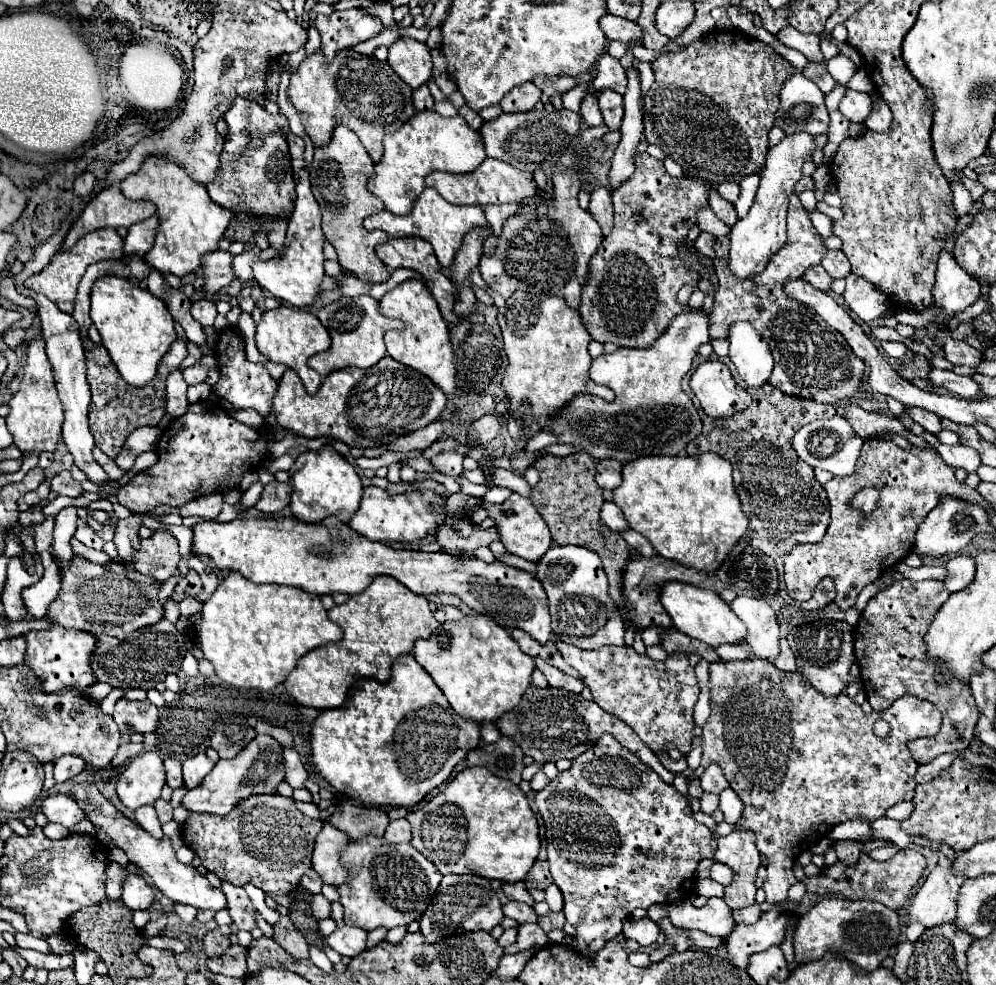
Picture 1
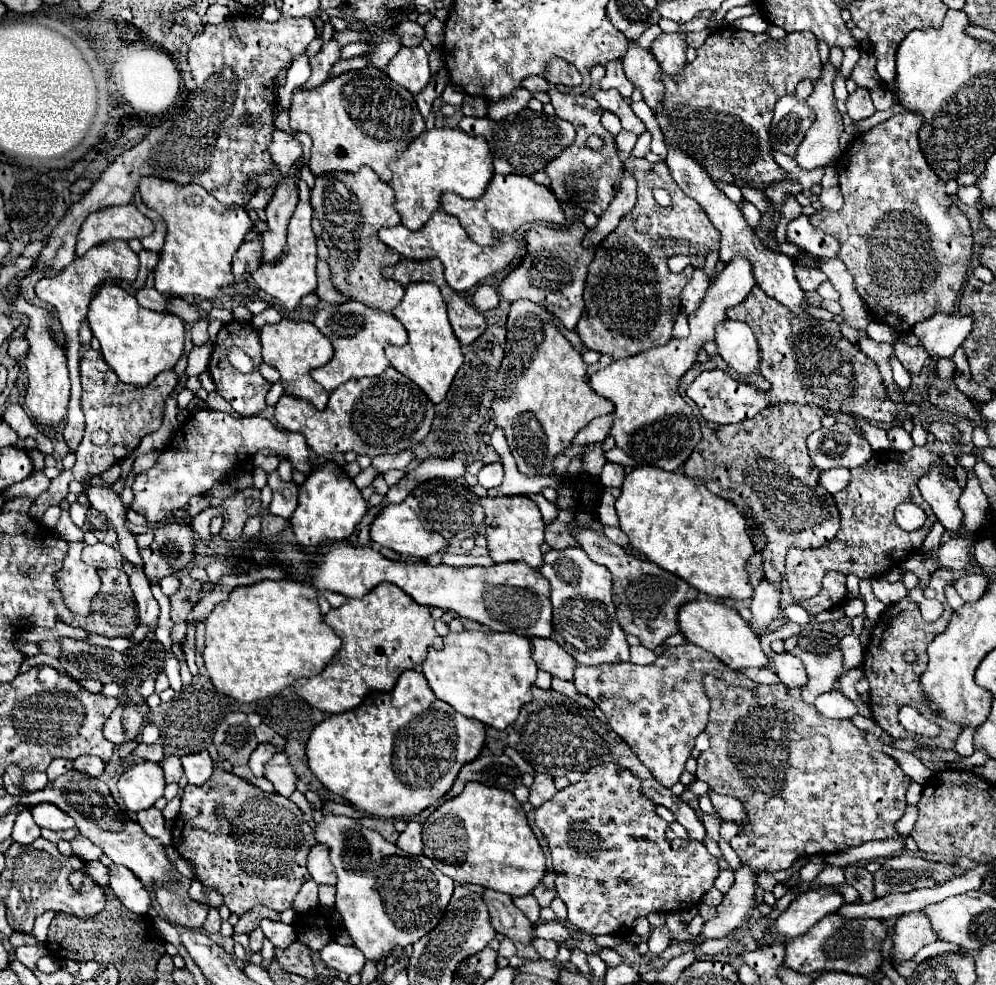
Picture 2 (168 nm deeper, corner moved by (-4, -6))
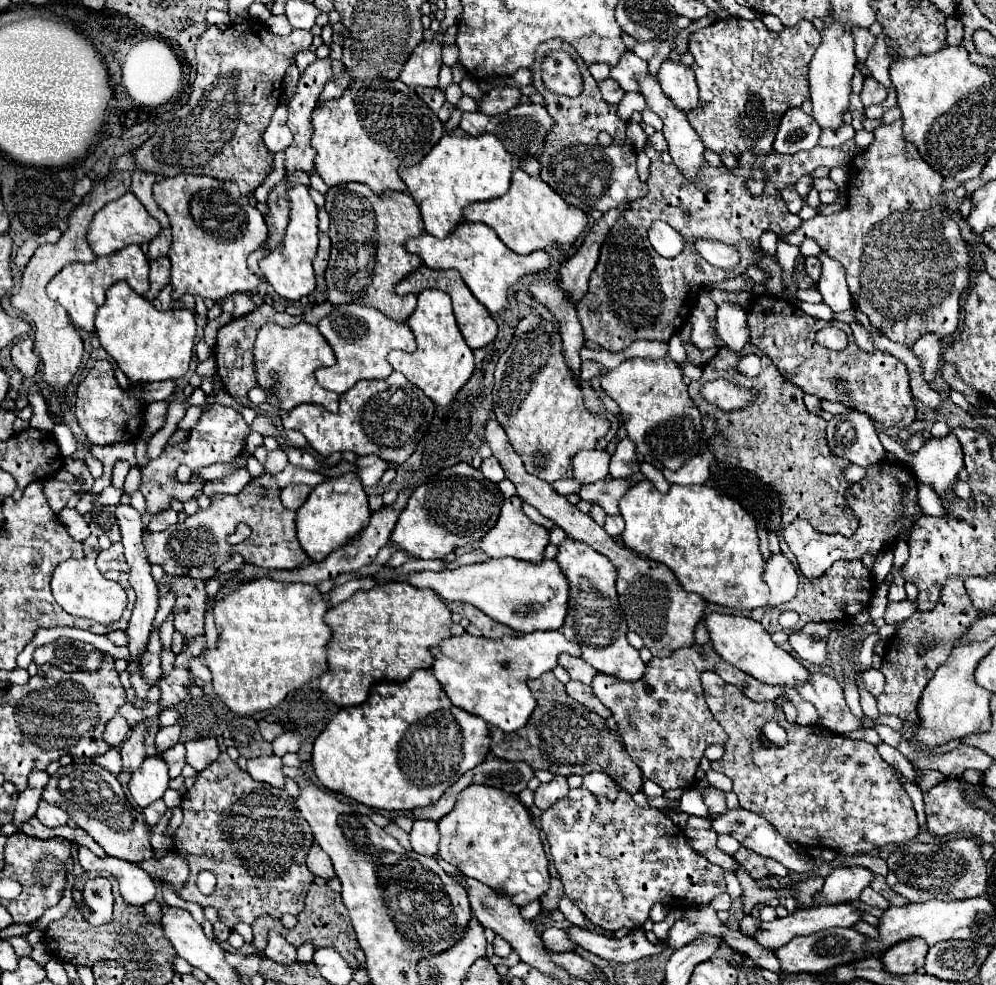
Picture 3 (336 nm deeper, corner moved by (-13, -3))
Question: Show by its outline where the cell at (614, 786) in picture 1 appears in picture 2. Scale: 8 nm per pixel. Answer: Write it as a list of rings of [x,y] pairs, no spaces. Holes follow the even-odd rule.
[[[617,764],[595,766],[595,768],[591,768],[591,770],[587,770],[583,774],[583,782],[577,782],[577,784],[571,784],[571,786],[559,790],[549,802],[545,802],[543,806],[539,806],[535,810],[535,824],[541,828],[541,832],[545,836],[545,842],[549,846],[551,862],[553,862],[553,872],[557,874],[557,880],[555,880],[557,894],[559,894],[559,898],[565,902],[565,906],[569,910],[569,922],[577,930],[583,930],[583,932],[587,932],[591,936],[597,936],[597,934],[615,934],[619,938],[625,938],[625,936],[629,936],[633,932],[633,922],[639,916],[647,916],[651,912],[663,912],[665,914],[665,912],[673,912],[673,910],[677,910],[677,912],[691,910],[691,908],[695,908],[701,902],[703,894],[709,892],[709,888],[713,888],[713,880],[719,874],[719,864],[707,852],[707,848],[703,844],[695,842],[695,840],[677,838],[673,834],[673,830],[669,828],[669,824],[655,814],[655,804],[651,800],[647,800],[645,796],[641,796],[639,788],[641,788],[641,780],[635,778],[629,770],[619,768]]]

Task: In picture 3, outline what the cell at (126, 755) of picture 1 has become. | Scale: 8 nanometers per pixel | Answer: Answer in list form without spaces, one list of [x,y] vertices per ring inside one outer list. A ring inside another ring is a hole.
[[[172,725],[172,727],[162,727],[158,733],[156,733],[156,749],[158,753],[164,753],[168,751],[170,747],[174,747],[178,743],[178,737],[180,737],[180,725]]]

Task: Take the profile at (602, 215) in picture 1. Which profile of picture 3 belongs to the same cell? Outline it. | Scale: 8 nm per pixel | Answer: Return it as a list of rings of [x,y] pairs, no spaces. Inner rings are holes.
[[[552,39],[552,41],[546,41],[538,47],[536,61],[530,69],[534,73],[534,87],[546,99],[546,109],[556,121],[554,129],[548,133],[546,149],[542,151],[542,157],[538,159],[542,165],[540,177],[554,191],[558,191],[560,197],[566,199],[566,203],[582,209],[584,213],[588,213],[588,209],[598,209],[598,211],[606,213],[608,209],[626,205],[630,199],[644,197],[648,193],[648,187],[638,177],[634,149],[628,145],[612,145],[612,147],[600,147],[598,145],[598,133],[600,131],[610,133],[614,139],[624,139],[626,137],[626,121],[618,119],[616,105],[610,105],[602,99],[598,83],[590,75],[586,63],[580,59],[580,55],[570,45],[566,45],[564,41]],[[558,49],[566,51],[576,61],[576,65],[582,73],[584,91],[578,97],[564,97],[564,95],[550,93],[550,89],[544,87],[542,73],[538,73],[542,69],[546,55],[550,51],[558,51]]]

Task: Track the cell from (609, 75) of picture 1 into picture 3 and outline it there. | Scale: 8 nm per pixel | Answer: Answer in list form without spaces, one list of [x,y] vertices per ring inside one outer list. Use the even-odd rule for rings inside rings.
[[[626,51],[622,55],[622,61],[610,69],[610,77],[620,83],[624,91],[638,91],[638,75],[648,71],[648,63],[642,61],[636,53]]]

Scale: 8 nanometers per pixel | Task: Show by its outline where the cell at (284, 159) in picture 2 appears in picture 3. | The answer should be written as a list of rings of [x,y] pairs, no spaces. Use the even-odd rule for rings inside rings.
[[[278,105],[278,109],[274,111],[274,117],[268,125],[268,129],[264,131],[262,139],[266,143],[266,147],[272,151],[272,153],[278,153],[278,151],[286,151],[294,139],[292,139],[292,133],[286,125],[286,117],[288,117],[288,109],[286,105]]]

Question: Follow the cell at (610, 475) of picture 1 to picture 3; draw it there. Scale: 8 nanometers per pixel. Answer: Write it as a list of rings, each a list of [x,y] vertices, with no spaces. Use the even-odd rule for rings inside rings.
[[[626,437],[618,443],[616,453],[612,455],[610,461],[610,475],[614,479],[626,479],[638,471],[638,459],[636,459],[636,447],[634,443]]]

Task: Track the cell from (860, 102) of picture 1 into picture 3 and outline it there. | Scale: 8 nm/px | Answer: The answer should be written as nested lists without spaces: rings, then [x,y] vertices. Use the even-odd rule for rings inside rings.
[[[866,77],[864,81],[864,89],[860,93],[862,105],[870,107],[870,105],[880,105],[886,99],[886,89],[882,89],[882,85],[878,85],[878,81],[874,81],[872,77]]]

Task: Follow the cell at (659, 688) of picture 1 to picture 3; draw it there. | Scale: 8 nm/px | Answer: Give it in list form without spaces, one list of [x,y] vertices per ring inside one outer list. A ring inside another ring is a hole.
[[[710,643],[680,647],[672,655],[662,659],[654,657],[646,665],[644,677],[636,681],[622,681],[608,673],[596,673],[592,681],[596,697],[612,711],[612,717],[616,719],[618,733],[624,739],[626,751],[642,769],[644,777],[658,783],[664,791],[692,787],[694,773],[704,755],[704,749],[712,743],[724,745],[726,741],[724,729],[716,723],[704,699],[700,683],[700,675],[704,671],[716,671],[722,679],[744,689],[744,693],[748,693],[748,697],[754,697],[754,701],[758,703],[774,701],[784,695],[780,687],[756,681],[756,677],[728,665],[712,649]]]

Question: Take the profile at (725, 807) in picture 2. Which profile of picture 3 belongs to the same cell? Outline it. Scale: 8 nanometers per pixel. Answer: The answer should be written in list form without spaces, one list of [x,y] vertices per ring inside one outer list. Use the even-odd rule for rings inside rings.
[[[738,807],[738,809],[726,809],[722,815],[718,815],[718,819],[712,821],[712,825],[714,825],[714,829],[718,833],[730,833],[730,835],[738,837],[738,841],[744,847],[748,847],[748,849],[752,849],[752,851],[756,851],[760,855],[766,855],[766,857],[772,857],[772,859],[780,861],[790,871],[806,873],[806,871],[812,871],[814,869],[812,857],[808,857],[806,853],[796,851],[792,845],[788,845],[784,841],[784,837],[778,833],[778,829],[774,829],[772,823],[768,823],[764,817],[760,817],[760,815],[756,815],[756,813],[748,811],[748,809],[742,809],[742,807]]]

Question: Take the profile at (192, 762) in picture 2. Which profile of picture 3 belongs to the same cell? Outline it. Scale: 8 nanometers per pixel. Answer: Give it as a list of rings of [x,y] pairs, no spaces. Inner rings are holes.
[[[198,739],[198,741],[188,741],[186,745],[186,763],[192,765],[196,771],[204,771],[210,763],[216,761],[220,755],[216,739]]]

